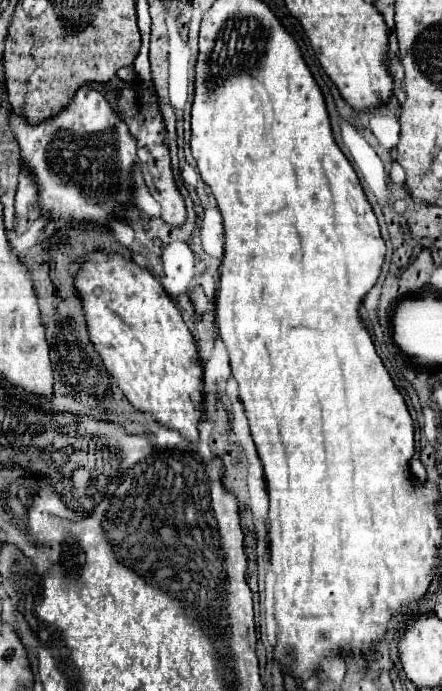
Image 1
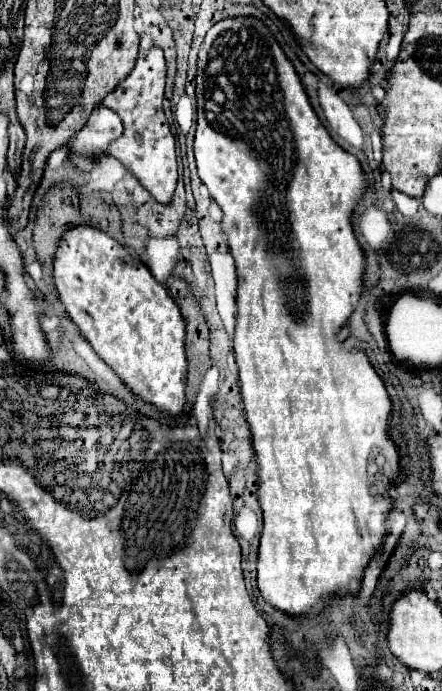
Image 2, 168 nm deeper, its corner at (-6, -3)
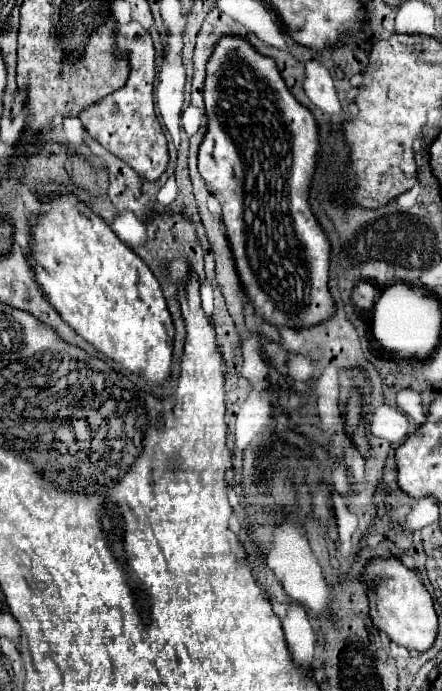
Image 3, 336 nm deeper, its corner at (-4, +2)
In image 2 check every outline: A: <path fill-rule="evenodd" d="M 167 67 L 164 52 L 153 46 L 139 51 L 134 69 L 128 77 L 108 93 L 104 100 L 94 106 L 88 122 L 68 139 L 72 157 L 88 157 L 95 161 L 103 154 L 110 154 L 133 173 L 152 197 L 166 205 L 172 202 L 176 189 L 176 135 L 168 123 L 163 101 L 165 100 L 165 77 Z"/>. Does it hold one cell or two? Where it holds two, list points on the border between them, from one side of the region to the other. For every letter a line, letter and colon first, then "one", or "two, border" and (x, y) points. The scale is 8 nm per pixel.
A: two, border (101, 103), (111, 108), (120, 117), (123, 125), (121, 135), (108, 146), (109, 153)

